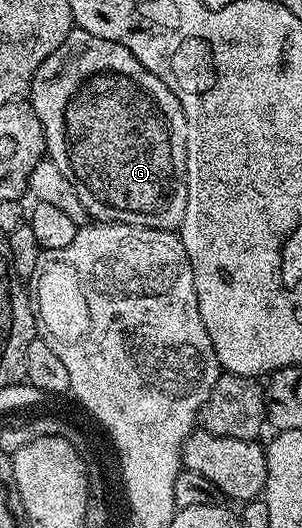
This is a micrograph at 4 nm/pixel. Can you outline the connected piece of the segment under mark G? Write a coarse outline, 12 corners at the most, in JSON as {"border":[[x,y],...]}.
{"border":[[73,29],[34,73],[47,158],[93,220],[179,228],[186,117]]}

